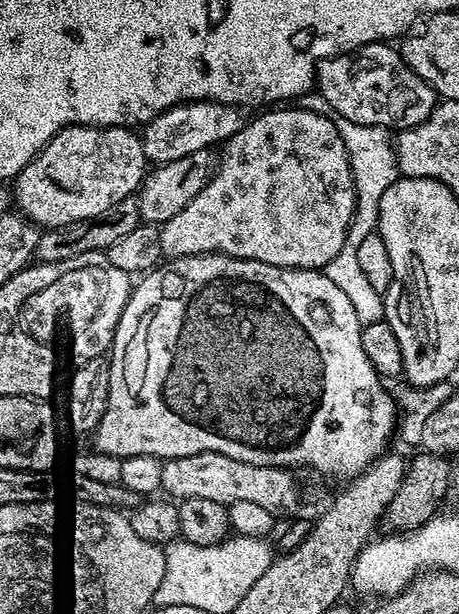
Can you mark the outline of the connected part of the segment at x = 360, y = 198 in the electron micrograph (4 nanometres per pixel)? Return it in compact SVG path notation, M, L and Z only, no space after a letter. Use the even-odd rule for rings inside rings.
M316 91L304 93L302 97L296 98L295 105L298 109L310 109L316 113L322 113L325 117L332 117L343 139L343 147L347 147L355 187L355 211L343 247L339 247L339 255L335 255L335 259L331 259L331 263L325 265L323 272L327 279L331 279L331 283L335 283L335 287L339 287L339 291L343 291L343 295L347 295L347 300L355 309L355 315L361 320L362 325L370 325L384 318L385 302L382 294L377 293L363 275L356 252L359 243L367 235L377 232L379 199L383 199L383 191L387 191L387 187L391 187L391 183L399 176L397 154L390 130L383 129L380 125L351 123L351 119L343 119L343 115L334 113L331 103L327 103L327 99L323 99L323 95Z

